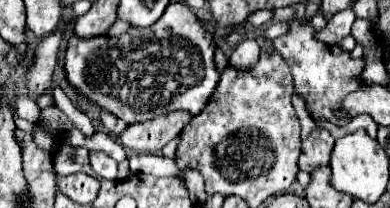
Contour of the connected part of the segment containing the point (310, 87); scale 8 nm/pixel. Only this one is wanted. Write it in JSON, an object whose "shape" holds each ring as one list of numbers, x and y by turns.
{"shape":[[290,19,290,31,274,39,274,47,278,53,286,59,286,63,294,63,294,85,296,85,296,95,300,95,306,101,306,111,310,117,318,123,320,119,328,119,330,123,342,127,346,125,352,117,344,117,344,121,336,121,336,105,344,101,344,97,364,85,360,73,364,71,366,59,354,59,352,53,342,53,340,57,334,57,330,47,324,43,318,43,314,39,314,31,310,25,300,23,298,19]]}

